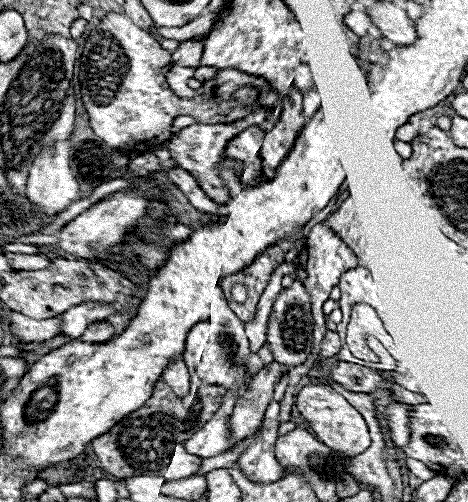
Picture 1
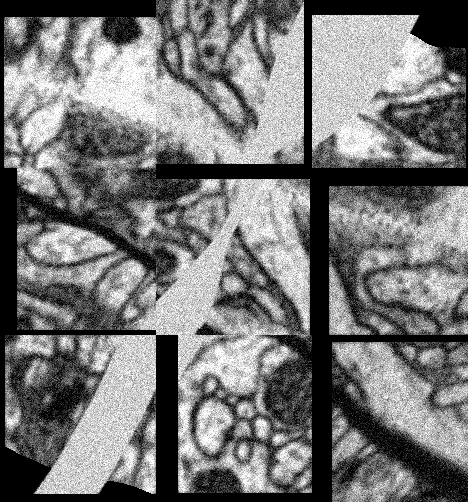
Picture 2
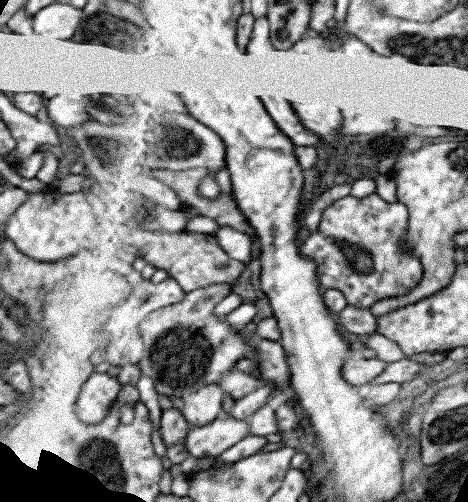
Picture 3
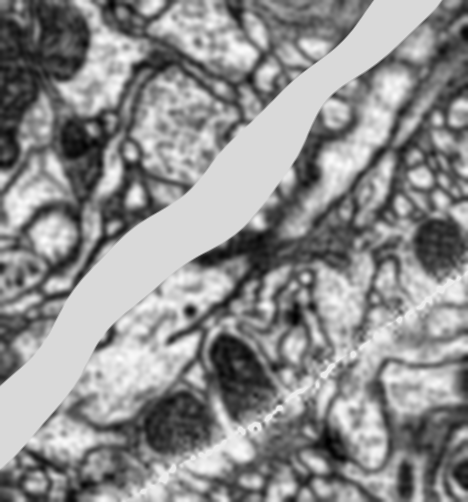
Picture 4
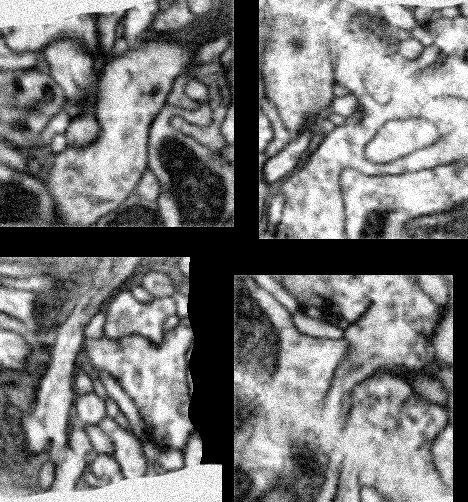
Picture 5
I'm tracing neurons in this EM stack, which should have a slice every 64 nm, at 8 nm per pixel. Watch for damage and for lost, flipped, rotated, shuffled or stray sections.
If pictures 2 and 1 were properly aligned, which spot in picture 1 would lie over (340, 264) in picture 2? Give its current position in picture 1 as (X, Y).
(214, 224)

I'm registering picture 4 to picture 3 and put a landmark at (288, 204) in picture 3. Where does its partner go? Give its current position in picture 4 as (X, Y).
(213, 261)

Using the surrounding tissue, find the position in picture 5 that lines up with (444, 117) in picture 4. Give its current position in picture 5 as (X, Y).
(103, 326)

